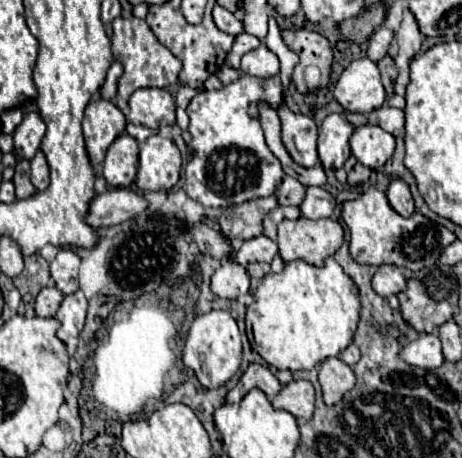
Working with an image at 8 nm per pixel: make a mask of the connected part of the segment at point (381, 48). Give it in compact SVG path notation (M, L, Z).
M379 27L371 37L369 37L369 47L367 47L367 57L371 61L379 61L387 55L387 49L389 49L389 43L393 41L393 29L387 29L387 27Z

